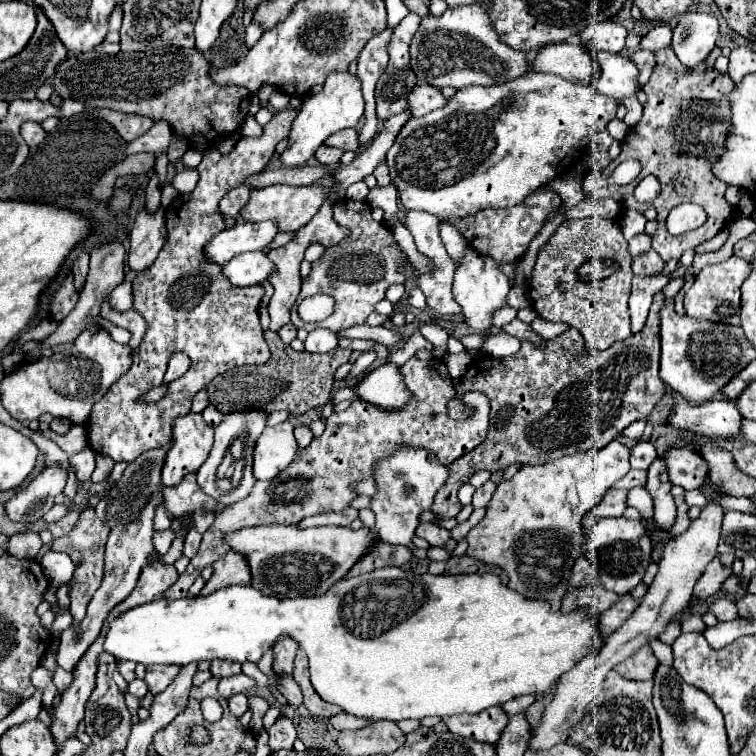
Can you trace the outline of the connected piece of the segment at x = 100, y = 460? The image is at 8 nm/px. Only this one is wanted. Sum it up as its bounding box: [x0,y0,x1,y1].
[92,457,114,481]

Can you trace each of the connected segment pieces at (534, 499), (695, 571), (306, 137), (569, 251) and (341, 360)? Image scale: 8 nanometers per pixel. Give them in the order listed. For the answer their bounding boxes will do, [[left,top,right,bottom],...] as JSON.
[[468,441,630,611],[530,499,724,749],[280,71,364,167],[528,217,634,351],[208,331,350,415]]

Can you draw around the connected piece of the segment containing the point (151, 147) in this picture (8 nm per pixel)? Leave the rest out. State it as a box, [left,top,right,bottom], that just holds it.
[125,121,172,187]

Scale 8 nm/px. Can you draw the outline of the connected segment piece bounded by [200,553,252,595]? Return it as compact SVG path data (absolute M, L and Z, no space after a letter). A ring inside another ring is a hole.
M226 553L220 561L214 563L214 575L208 579L200 595L210 595L226 585L248 585L250 579L252 577L244 557L240 557L240 553Z

